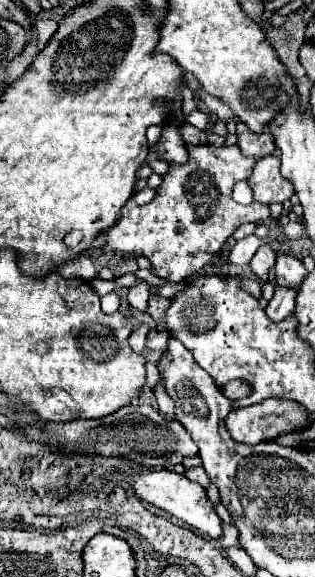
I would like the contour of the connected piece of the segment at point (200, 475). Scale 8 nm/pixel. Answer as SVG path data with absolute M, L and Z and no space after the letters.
M189 468L185 476L191 478L193 482L199 482L203 488L207 488L211 484L211 478L209 478L209 474L203 468Z

